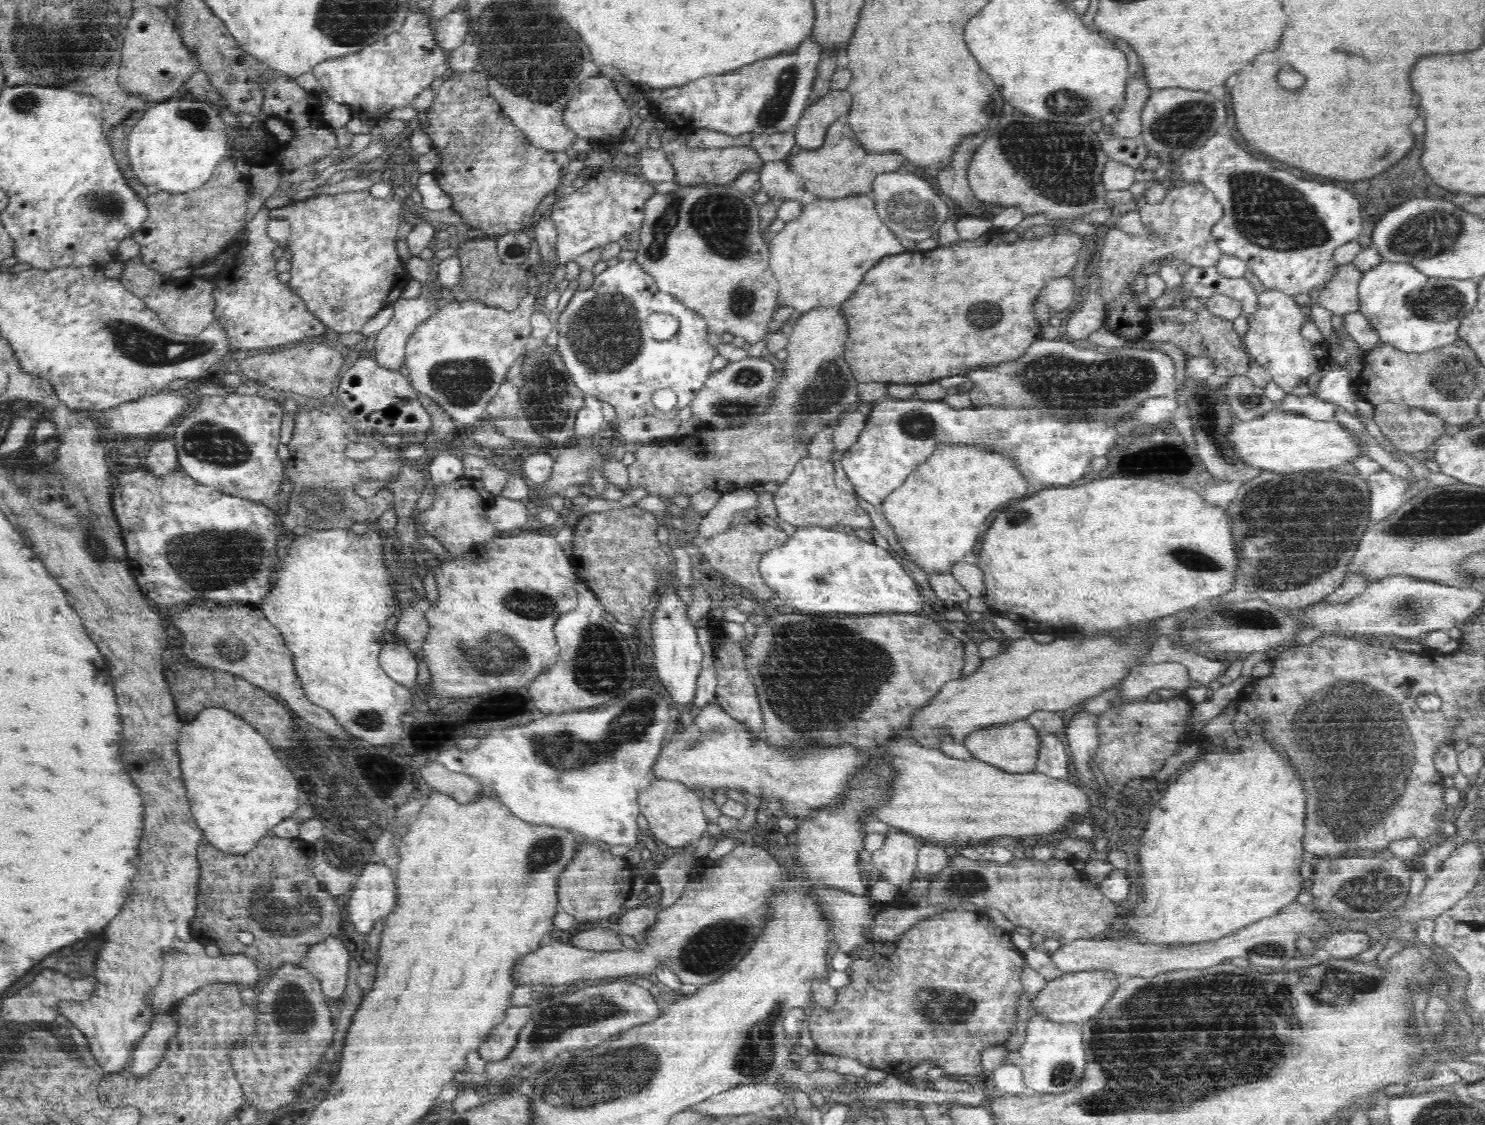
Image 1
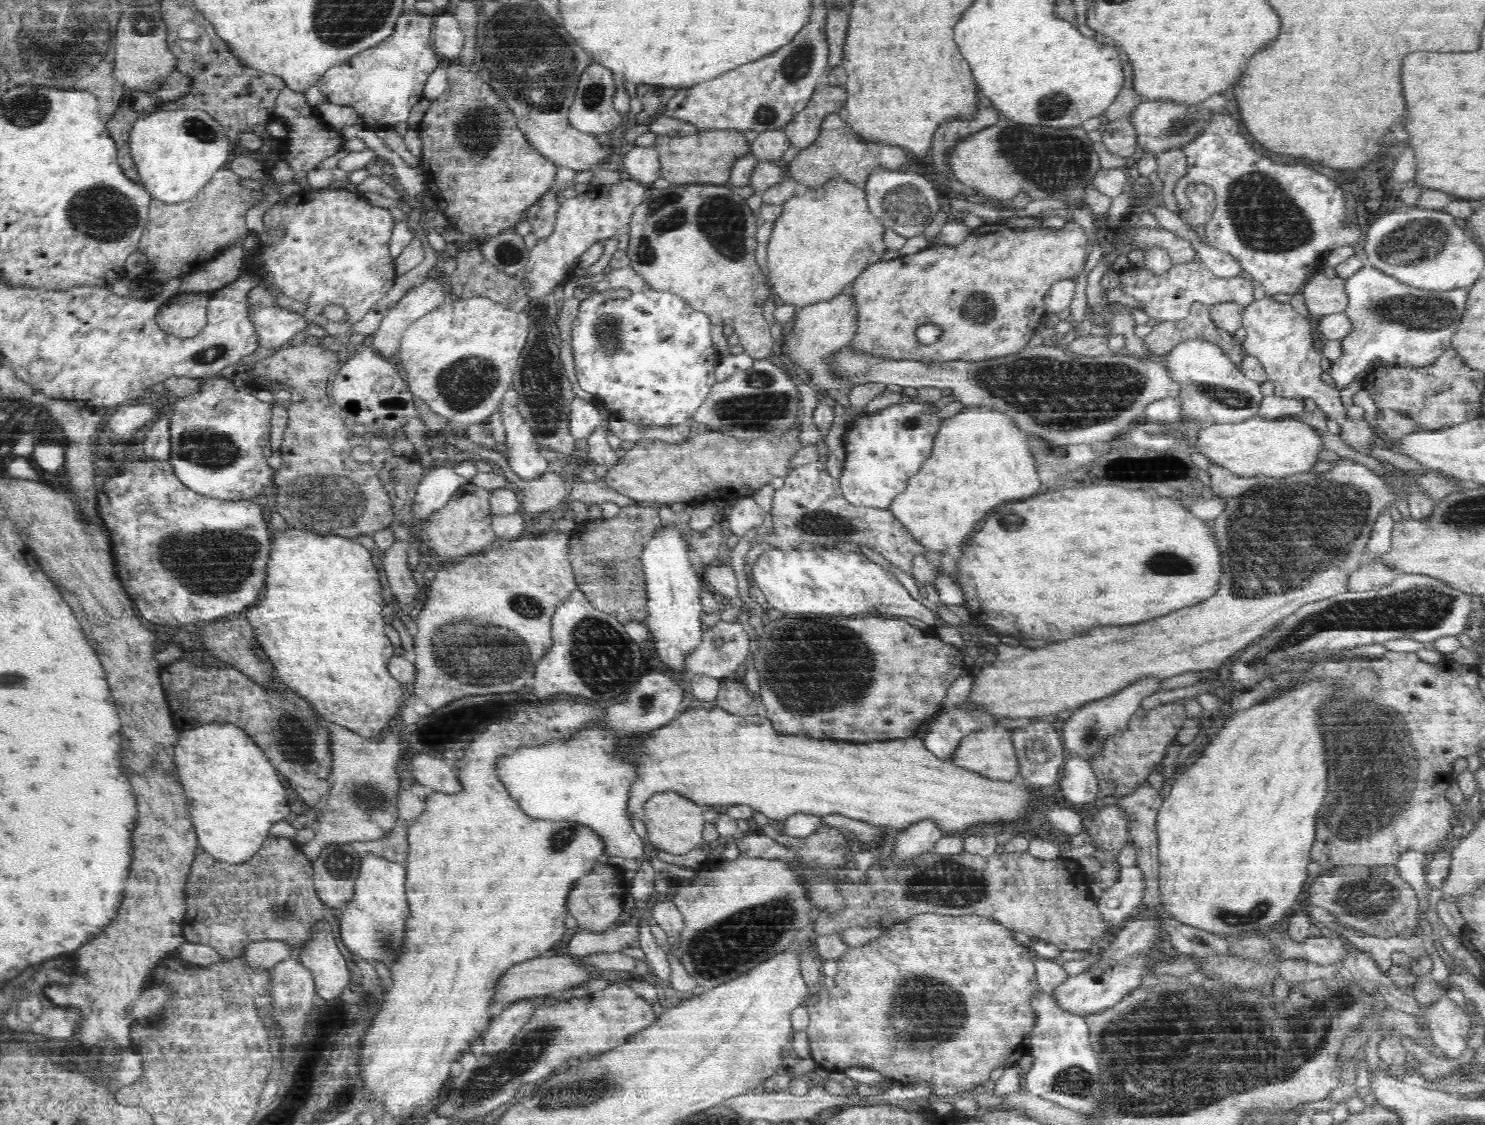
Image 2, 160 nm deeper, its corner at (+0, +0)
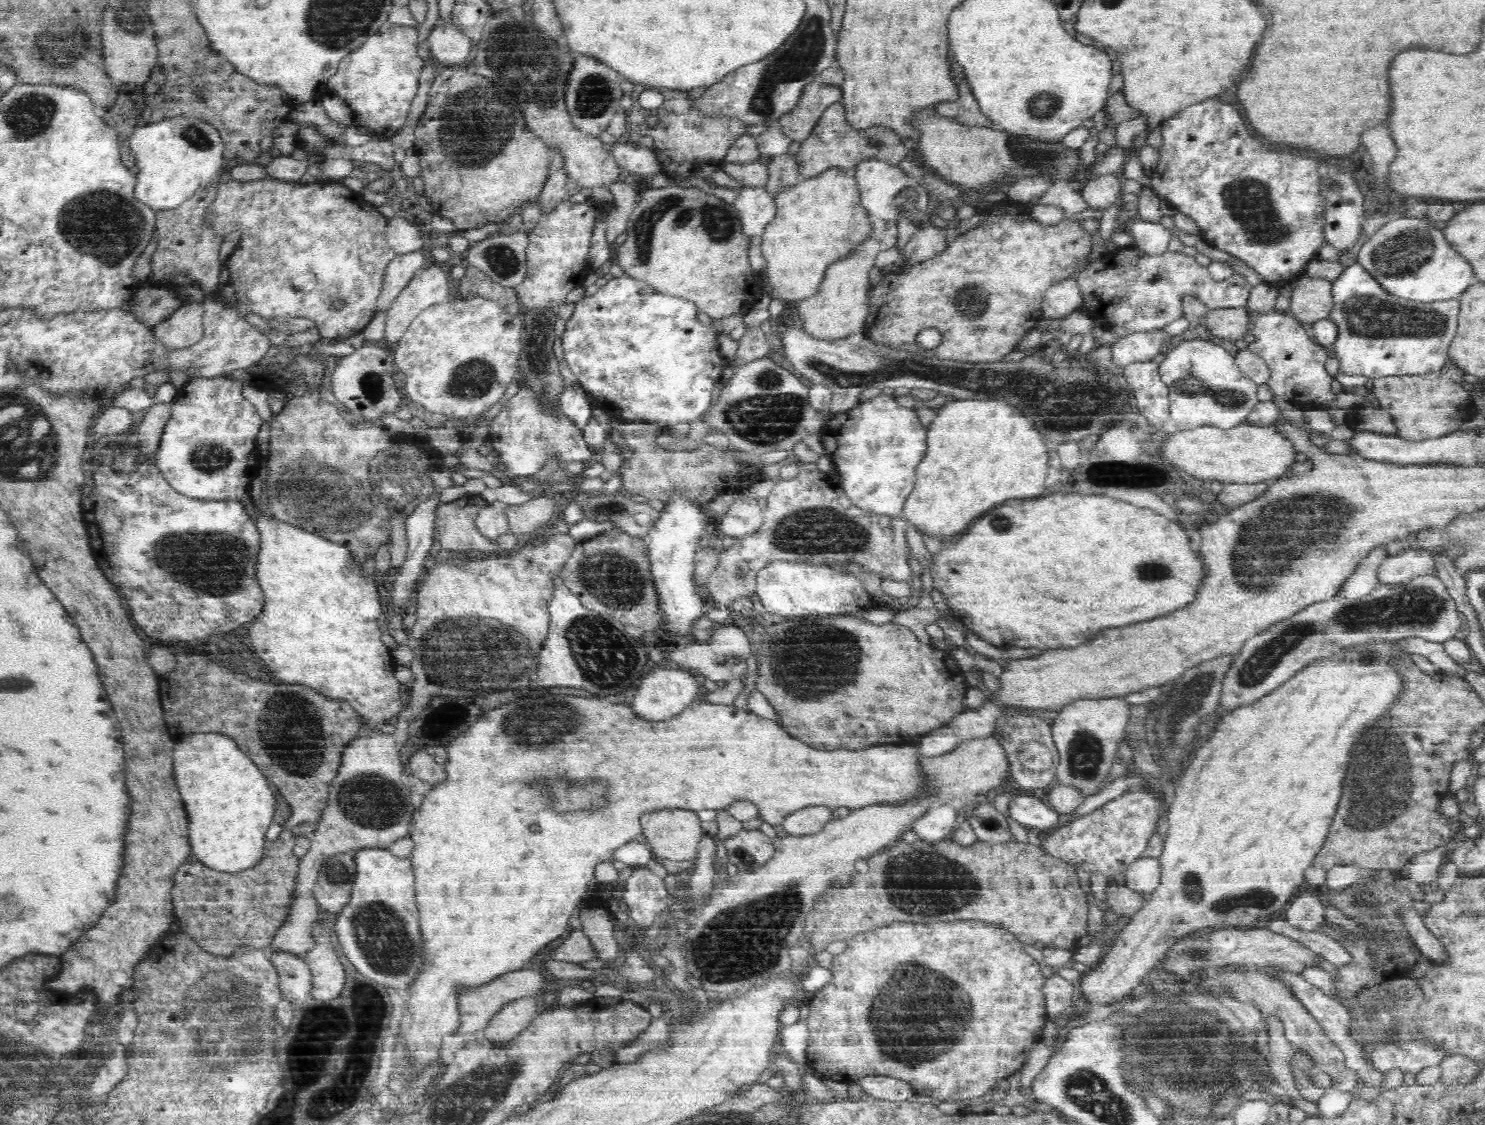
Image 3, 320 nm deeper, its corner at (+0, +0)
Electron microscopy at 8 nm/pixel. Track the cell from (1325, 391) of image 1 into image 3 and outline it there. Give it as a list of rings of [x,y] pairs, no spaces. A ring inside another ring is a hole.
[[[1358,262],[1349,266],[1333,284],[1335,307],[1331,318],[1339,329],[1334,342],[1337,372],[1360,374],[1371,380],[1396,374],[1424,374],[1444,366],[1458,329],[1458,298],[1422,302],[1396,296]]]

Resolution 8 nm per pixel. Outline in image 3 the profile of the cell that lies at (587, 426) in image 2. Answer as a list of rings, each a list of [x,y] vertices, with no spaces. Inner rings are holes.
[[[568,387],[560,395],[559,408],[561,412],[564,412],[566,419],[572,422],[572,426],[584,430],[584,427],[591,422],[594,418],[592,415],[592,409],[594,407],[593,401],[588,395],[581,395],[576,393],[574,389]]]

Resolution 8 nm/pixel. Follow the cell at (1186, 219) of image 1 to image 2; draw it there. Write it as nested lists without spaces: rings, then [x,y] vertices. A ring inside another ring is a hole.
[[[1203,183],[1192,184],[1185,192],[1189,201],[1188,207],[1180,208],[1176,214],[1181,226],[1196,232],[1196,228],[1205,228],[1214,218],[1218,206],[1216,194],[1210,186]]]

